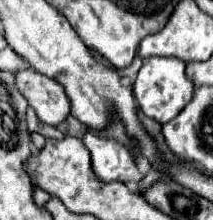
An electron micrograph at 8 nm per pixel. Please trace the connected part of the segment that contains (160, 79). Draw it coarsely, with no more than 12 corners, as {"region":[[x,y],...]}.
{"region":[[143,60],[133,86],[145,116],[165,124],[193,98],[185,62]]}

